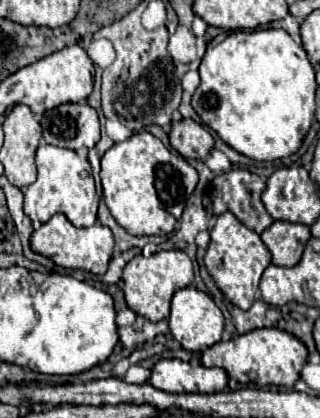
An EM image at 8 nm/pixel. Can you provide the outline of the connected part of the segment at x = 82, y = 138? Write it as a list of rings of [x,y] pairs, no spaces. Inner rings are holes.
[[[65,103],[43,113],[41,119],[43,139],[49,145],[67,147],[77,151],[79,147],[95,147],[99,141],[99,117],[97,111],[81,103]]]

